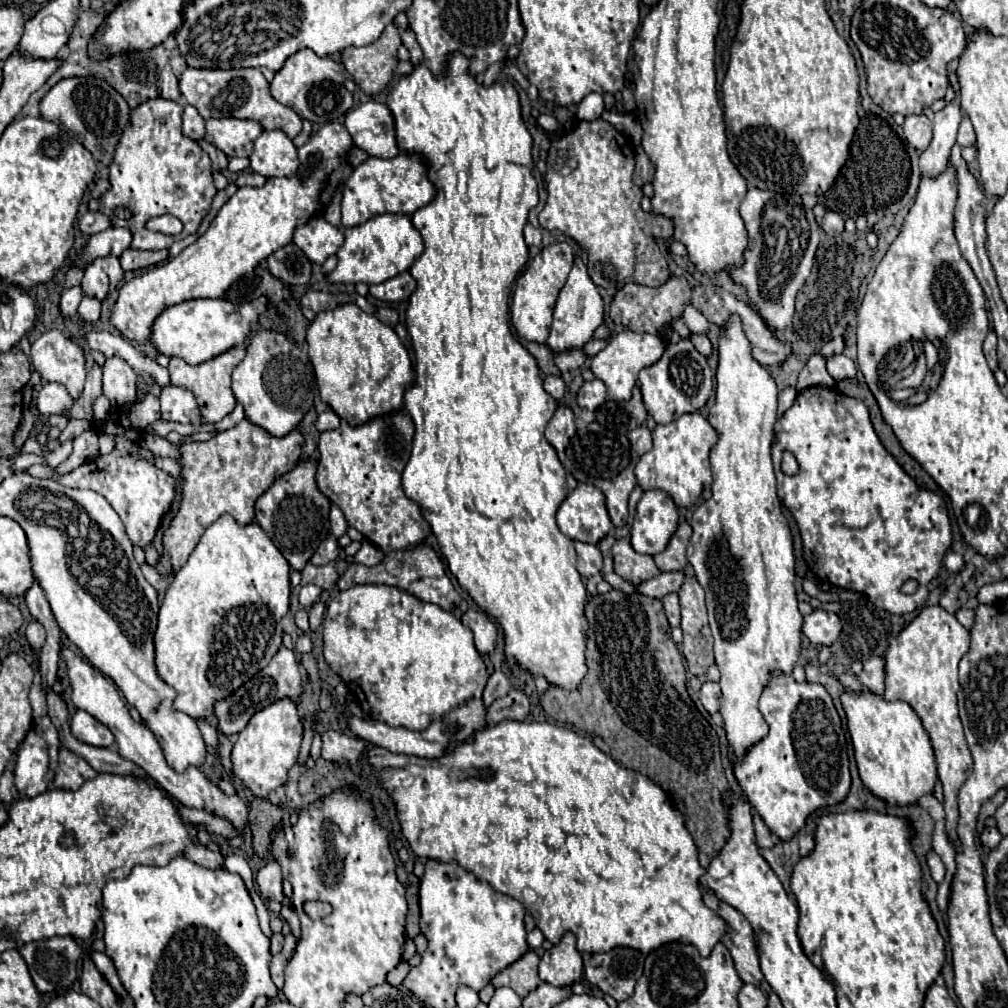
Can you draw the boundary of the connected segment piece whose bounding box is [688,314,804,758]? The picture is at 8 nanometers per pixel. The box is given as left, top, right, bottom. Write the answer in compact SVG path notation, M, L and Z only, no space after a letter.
M732 314L726 326L720 328L718 338L718 370L716 394L710 406L708 420L718 430L720 440L712 448L710 464L714 474L712 498L700 504L692 514L692 538L688 544L688 562L692 564L700 586L706 590L706 606L710 630L714 636L714 658L720 670L722 706L726 738L734 754L740 758L752 744L768 734L768 724L758 710L758 698L772 670L792 672L800 656L802 642L802 614L796 600L794 552L788 522L782 514L776 496L776 478L770 460L772 428L778 410L778 388L772 374L752 356L752 346L744 334L740 316Z

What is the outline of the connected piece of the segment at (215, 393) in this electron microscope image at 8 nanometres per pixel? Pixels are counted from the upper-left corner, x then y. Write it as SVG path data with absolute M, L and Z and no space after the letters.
M230 348L226 352L222 352L220 356L208 360L208 362L202 362L198 366L192 366L192 364L186 364L184 360L180 358L170 358L170 364L168 364L168 370L170 370L170 380L172 384L176 386L184 386L188 390L194 392L198 404L200 404L200 412L202 412L202 418L206 424L210 422L220 422L224 416L228 416L234 406L236 406L236 398L232 394L232 388L230 388L230 376L232 376L232 370L240 364L240 360L244 358L244 352L238 350L238 348Z

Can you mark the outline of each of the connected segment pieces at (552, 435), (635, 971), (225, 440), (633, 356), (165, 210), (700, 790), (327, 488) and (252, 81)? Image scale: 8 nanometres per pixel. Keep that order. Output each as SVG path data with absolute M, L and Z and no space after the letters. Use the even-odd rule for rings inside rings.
M558 406L556 414L552 416L552 420L546 426L546 440L558 452L560 458L564 458L564 450L566 450L572 434L576 434L574 414L566 406Z
M614 948L606 954L592 954L584 966L586 980L610 994L616 1002L628 1000L644 970L644 954L632 948Z
M246 418L238 426L212 436L208 442L184 442L180 446L180 460L184 464L182 506L170 528L164 532L164 556L160 558L158 572L172 574L170 560L186 562L204 530L222 514L232 514L238 524L250 524L254 520L256 494L260 496L266 488L270 488L276 474L282 476L296 466L300 460L302 442L304 436L300 428L276 438Z
M624 330L620 334L616 334L608 346L598 352L594 358L592 358L592 372L596 378L600 378L606 388L608 388L608 396L614 398L614 400L628 400L632 396L632 388L636 384L636 378L638 378L638 372L654 362L660 360L662 352L664 352L664 342L660 340L660 336L656 334L638 334L638 332L632 332L632 330Z
M152 98L152 102L144 102L130 110L130 122L120 134L108 170L110 188L100 198L100 212L112 218L112 226L132 230L130 248L134 250L164 250L176 240L194 234L208 214L216 194L212 162L192 138L182 134L182 106L174 100ZM116 206L130 208L134 216L130 220L118 220L112 214ZM162 214L172 214L182 220L184 230L176 236L146 230L146 222Z
M610 590L608 594L602 594L602 596L592 596L588 602L586 602L586 620L588 620L588 632L586 632L586 666L588 666L588 674L586 678L580 682L580 686L576 690L564 690L560 686L554 686L550 684L548 690L544 694L540 694L540 704L544 708L544 712L554 718L556 722L560 724L572 724L576 726L578 730L590 734L590 736L602 736L604 742L610 746L610 752L612 756L616 756L618 764L622 764L624 768L630 768L630 770L636 770L640 774L646 774L650 776L650 780L654 780L656 784L662 786L662 790L668 794L668 798L674 802L674 806L684 814L686 818L686 826L690 830L690 834L694 836L694 842L696 842L696 848L698 848L698 858L700 858L700 864L704 868L710 866L712 858L716 858L716 854L720 854L722 846L728 842L730 838L730 818L728 818L728 812L724 808L724 794L730 792L730 786L724 778L724 770L722 770L722 762L720 762L720 750L718 750L718 736L714 732L712 726L708 726L708 722L702 718L702 714L696 710L692 698L688 696L686 692L686 668L684 668L684 660L682 660L682 654L678 652L676 644L672 642L670 638L670 626L668 626L668 620L666 620L666 614L664 614L664 608L662 608L662 602L656 600L656 598L648 598L648 596L642 596L638 592L634 594L624 594L622 590Z
M394 410L358 426L350 426L348 422L342 420L338 430L322 432L318 442L320 462L316 482L320 492L344 512L348 526L354 526L358 532L362 532L384 554L390 554L392 550L406 550L406 548L410 550L412 546L426 542L426 538L430 536L430 524L424 520L418 504L406 498L400 484L402 470L412 456L412 440L414 440L414 422L410 414L406 410Z
M186 68L180 78L180 92L186 96L188 104L196 106L202 118L240 118L260 122L264 130L282 130L288 138L296 138L302 130L302 120L298 114L276 102L270 94L268 82L258 68L240 70L196 70Z

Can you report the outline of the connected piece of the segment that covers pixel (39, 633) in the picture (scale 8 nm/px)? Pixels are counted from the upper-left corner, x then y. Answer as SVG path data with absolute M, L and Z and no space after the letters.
M30 622L26 628L26 640L30 644L32 650L42 650L44 642L46 642L46 632L42 628L40 622Z

